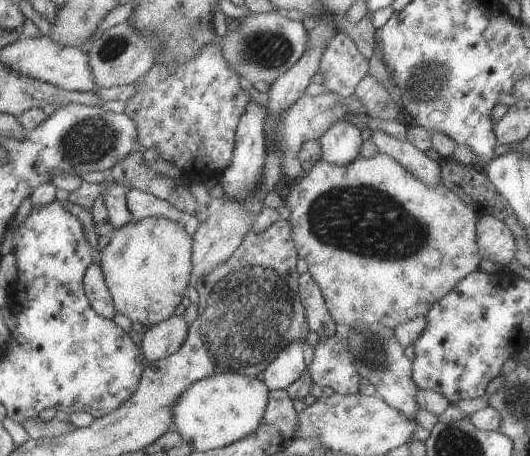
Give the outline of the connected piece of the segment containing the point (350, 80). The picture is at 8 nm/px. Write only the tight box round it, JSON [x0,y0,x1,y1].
[319,32,368,97]

